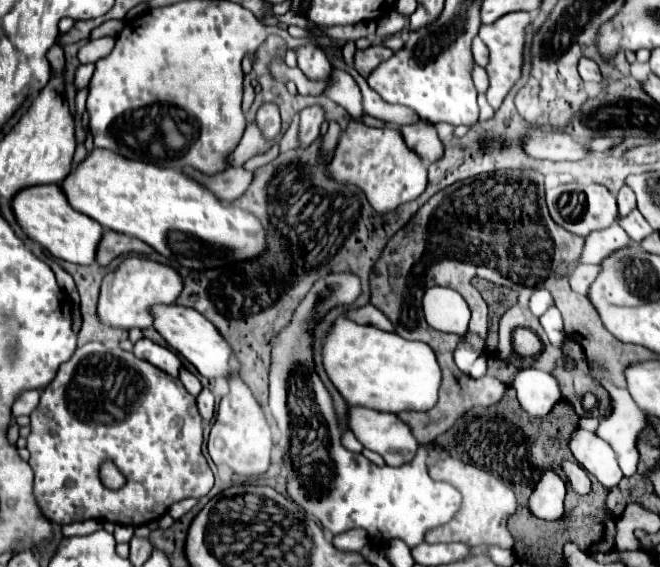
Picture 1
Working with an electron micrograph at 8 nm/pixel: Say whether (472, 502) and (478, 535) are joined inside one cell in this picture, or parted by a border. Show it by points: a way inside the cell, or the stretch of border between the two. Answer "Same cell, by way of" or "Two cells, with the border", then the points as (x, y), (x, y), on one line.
Same cell, by way of (471, 519)

